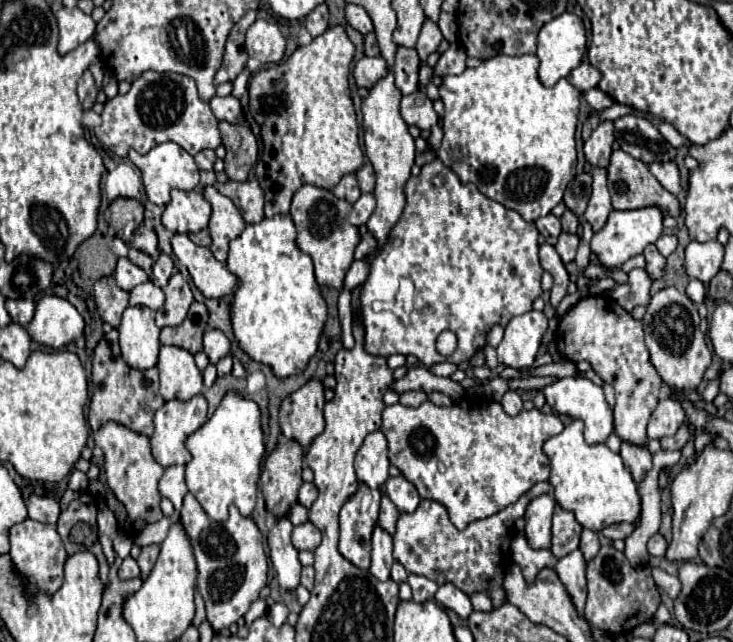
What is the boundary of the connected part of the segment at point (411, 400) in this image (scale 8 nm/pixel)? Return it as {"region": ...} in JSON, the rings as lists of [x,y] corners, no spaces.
{"region":[[[415,390],[415,392],[403,392],[401,396],[399,396],[399,402],[403,404],[403,406],[413,406],[413,408],[417,408],[419,404],[423,404],[427,400],[427,394],[423,392],[423,390]]]}

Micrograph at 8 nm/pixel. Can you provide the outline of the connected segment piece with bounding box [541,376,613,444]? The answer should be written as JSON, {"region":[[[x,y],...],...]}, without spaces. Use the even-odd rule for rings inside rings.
{"region":[[[557,378],[553,384],[545,386],[541,390],[547,398],[547,404],[557,410],[563,416],[571,416],[571,418],[581,418],[585,422],[585,442],[587,444],[599,444],[605,442],[605,438],[611,434],[613,430],[613,412],[603,396],[603,388],[593,384],[587,378]]]}

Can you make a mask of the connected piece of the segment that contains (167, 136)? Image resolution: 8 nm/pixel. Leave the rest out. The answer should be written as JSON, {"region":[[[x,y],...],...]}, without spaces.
{"region":[[[143,72],[127,94],[107,100],[101,112],[101,126],[95,126],[95,136],[107,152],[117,156],[127,156],[129,148],[147,154],[163,142],[175,142],[191,156],[205,148],[215,150],[221,146],[219,120],[215,120],[209,104],[197,96],[195,80],[173,72]]]}

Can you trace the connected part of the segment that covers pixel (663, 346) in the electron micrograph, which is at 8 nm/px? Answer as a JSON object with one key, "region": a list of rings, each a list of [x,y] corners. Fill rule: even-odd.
{"region":[[[673,286],[659,290],[655,296],[651,296],[643,316],[643,328],[651,362],[663,382],[675,386],[677,390],[695,390],[703,372],[711,364],[711,352],[705,344],[705,336],[699,330],[699,314],[691,298]]]}

